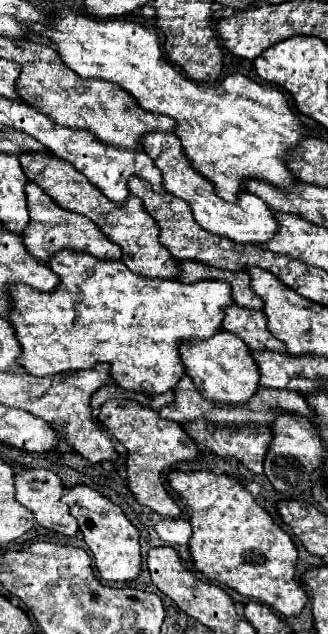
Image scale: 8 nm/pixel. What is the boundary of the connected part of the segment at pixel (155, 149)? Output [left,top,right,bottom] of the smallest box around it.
[140,132,276,244]

